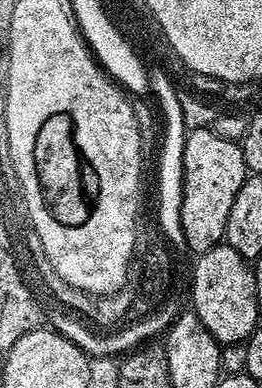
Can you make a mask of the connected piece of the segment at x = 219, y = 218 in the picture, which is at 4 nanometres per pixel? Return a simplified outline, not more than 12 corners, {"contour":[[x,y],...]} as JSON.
{"contour":[[186,134],[181,219],[194,256],[224,240],[246,174],[236,142]]}

